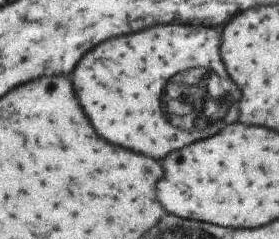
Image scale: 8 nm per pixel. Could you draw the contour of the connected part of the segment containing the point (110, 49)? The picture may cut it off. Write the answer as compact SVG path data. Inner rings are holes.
M173 23L115 37L97 45L79 61L73 71L73 87L101 137L113 145L129 147L137 153L151 155L153 159L163 159L169 151L215 135L239 118L239 113L227 115L229 111L223 107L225 91L219 77L227 79L229 75L221 61L219 45L221 31L201 25ZM193 67L213 69L213 75ZM179 71L185 71L185 75L175 75Z

